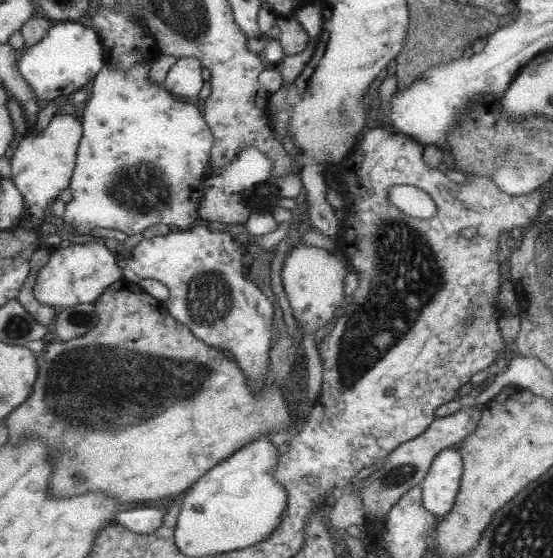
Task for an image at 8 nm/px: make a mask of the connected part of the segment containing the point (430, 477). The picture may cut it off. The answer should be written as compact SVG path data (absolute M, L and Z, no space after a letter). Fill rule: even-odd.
M445 448L436 455L430 471L422 481L423 506L442 518L451 511L460 488L464 464L456 449Z

